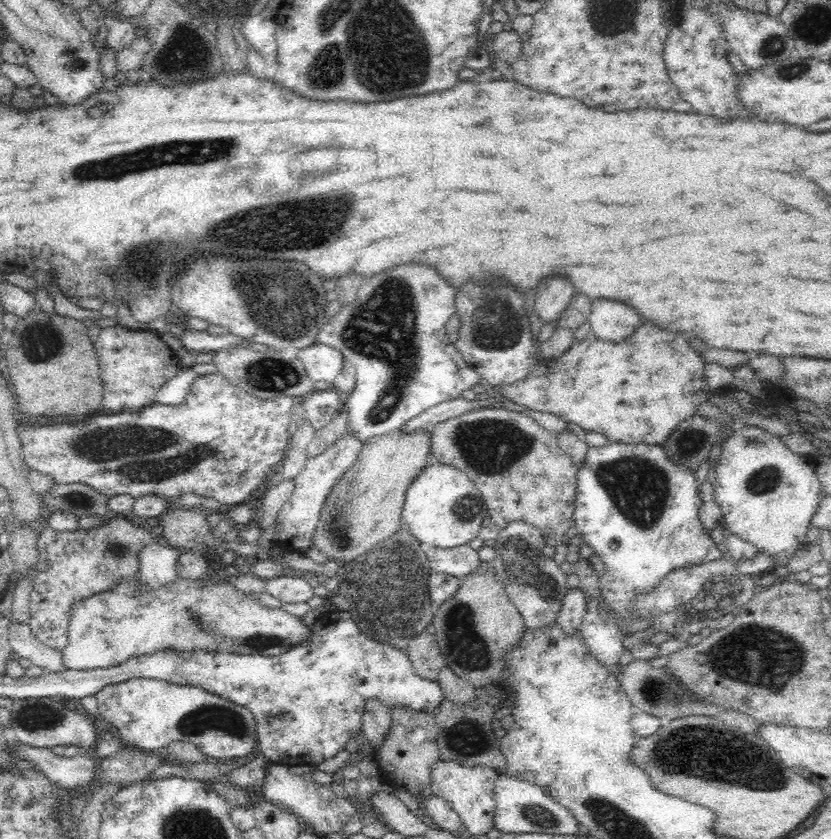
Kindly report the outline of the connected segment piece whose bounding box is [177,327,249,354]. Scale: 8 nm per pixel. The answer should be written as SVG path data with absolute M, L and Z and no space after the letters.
M186 328L180 336L177 336L182 342L182 346L186 350L193 352L194 354L220 351L236 346L236 344L249 342L239 336L233 334L227 334L224 336L217 336L206 333L206 331L195 331L191 328Z

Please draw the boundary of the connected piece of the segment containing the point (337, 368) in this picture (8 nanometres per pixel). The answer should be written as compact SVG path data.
M312 344L295 351L305 364L308 376L315 382L330 382L340 374L345 363L344 355L325 344Z

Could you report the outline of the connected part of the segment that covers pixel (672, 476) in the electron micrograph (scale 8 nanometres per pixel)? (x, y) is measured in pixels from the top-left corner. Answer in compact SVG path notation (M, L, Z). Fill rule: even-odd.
M609 442L601 447L588 447L586 451L585 459L576 474L573 519L581 542L589 544L604 561L604 572L598 576L603 600L612 611L626 619L638 620L636 613L630 615L627 611L633 596L655 589L669 572L686 565L725 557L710 538L710 530L703 529L698 520L698 510L703 504L698 486L702 482L694 477L695 471L668 458L661 444ZM612 542L618 544L616 550L612 548Z

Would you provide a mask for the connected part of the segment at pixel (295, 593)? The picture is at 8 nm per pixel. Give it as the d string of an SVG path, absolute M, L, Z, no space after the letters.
M285 574L281 577L265 580L265 591L282 604L308 602L315 595L310 581L297 574Z

